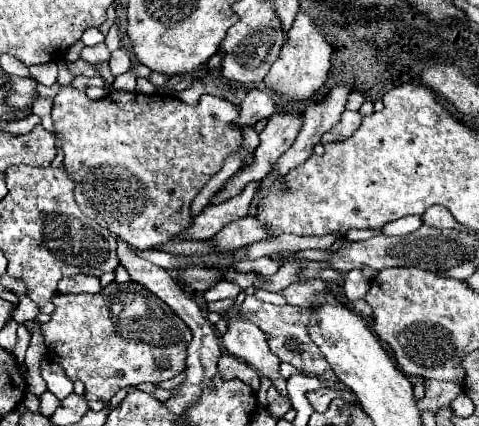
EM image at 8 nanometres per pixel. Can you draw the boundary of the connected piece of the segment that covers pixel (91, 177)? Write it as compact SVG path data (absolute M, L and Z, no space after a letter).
M59 64L59 82L61 82L61 90L59 94L55 96L55 104L53 104L53 110L51 110L51 118L53 118L53 134L55 136L61 136L61 148L63 148L63 166L67 170L67 174L71 176L71 180L75 182L75 188L73 188L73 194L75 194L75 200L81 208L81 212L85 216L89 216L91 220L95 220L97 224L105 224L105 228L109 228L109 232L121 240L125 240L127 244L131 246L137 246L137 248L151 248L151 246L157 246L157 244L163 244L167 240L171 240L171 236L175 234L181 234L185 232L189 226L191 226L191 210L189 210L189 204L191 200L199 194L199 190L205 186L205 182L221 170L223 166L223 160L235 152L241 144L243 144L243 134L239 128L235 128L231 122L237 118L239 110L235 104L231 104L229 100L225 98L219 98L219 96L211 96L211 94L203 94L201 100L193 106L181 102L179 98L175 96L165 96L165 94L151 94L151 96L145 96L145 94L139 94L139 92L109 92L105 98L101 100L91 100L85 92L81 90L75 90L71 86L71 80L73 76L67 72L67 68L63 64Z

